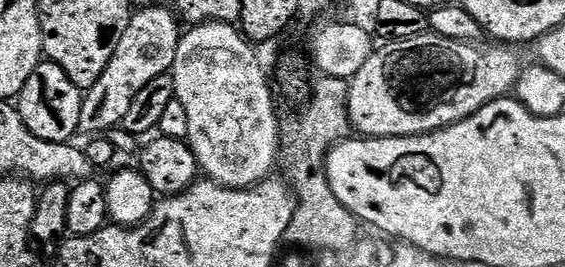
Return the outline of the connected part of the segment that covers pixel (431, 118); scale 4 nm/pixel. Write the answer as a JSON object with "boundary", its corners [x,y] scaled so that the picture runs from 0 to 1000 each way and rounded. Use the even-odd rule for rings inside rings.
{"boundary":[[[750,120],[743,131],[729,131],[729,146],[708,146],[706,154],[683,154],[671,165],[662,187],[662,202],[651,221],[651,236],[644,236],[644,251],[637,251],[637,266],[630,266],[627,288],[618,292],[618,326],[614,363],[614,431],[619,438],[619,464],[642,517],[660,521],[664,513],[740,513],[745,498],[770,498],[775,483],[791,483],[796,468],[814,461],[821,446],[828,446],[835,431],[842,431],[842,416],[850,416],[864,386],[890,375],[912,330],[920,270],[920,232],[917,213],[908,199],[904,172],[896,161],[881,161],[873,176],[876,184],[851,184],[851,165],[837,154],[809,154],[807,146],[793,146],[786,131],[772,131],[765,120]]]}

